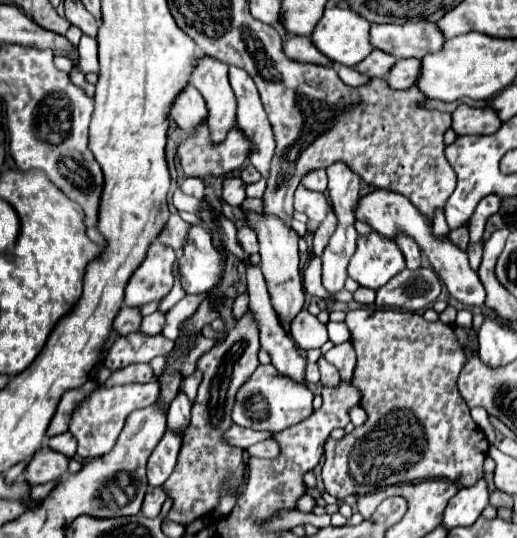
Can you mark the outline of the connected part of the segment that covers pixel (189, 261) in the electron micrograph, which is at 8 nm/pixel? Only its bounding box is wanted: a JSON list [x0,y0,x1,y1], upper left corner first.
[179,225,225,295]

